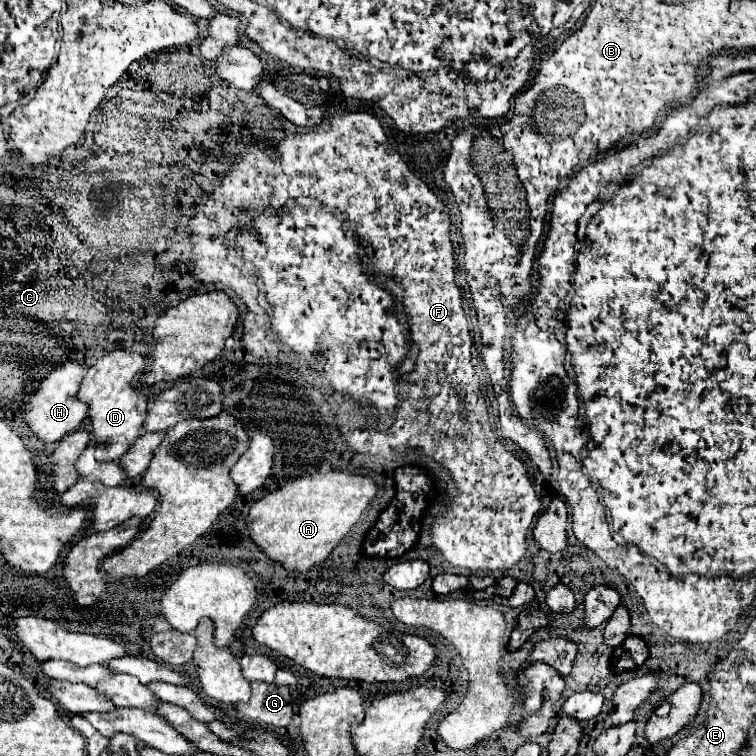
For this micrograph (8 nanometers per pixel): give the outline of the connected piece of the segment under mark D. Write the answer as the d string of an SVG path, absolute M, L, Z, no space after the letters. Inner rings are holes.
M116 349L100 357L86 373L78 399L88 403L88 417L92 421L92 433L96 439L96 459L98 461L116 461L120 459L144 433L144 419L148 415L148 395L136 385L138 377L144 373L146 359L140 353ZM106 439L110 445L104 447Z

